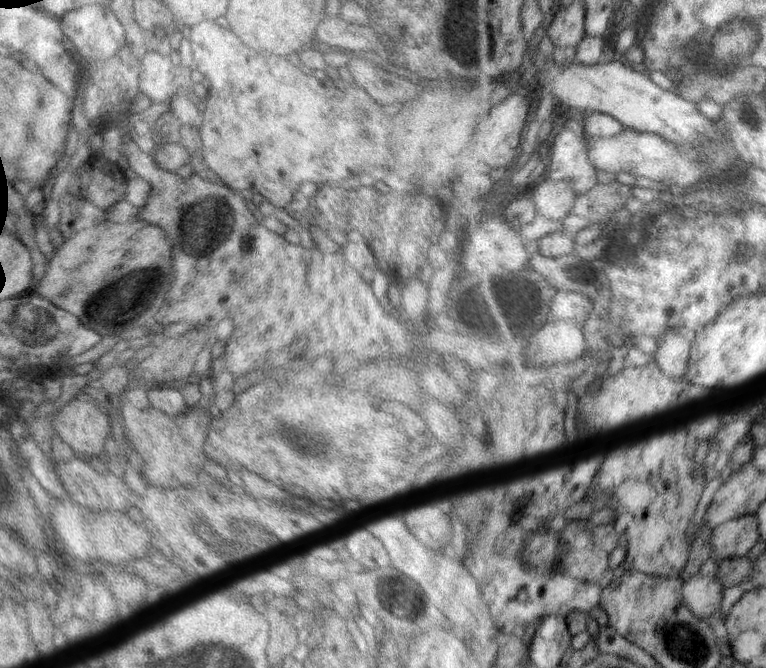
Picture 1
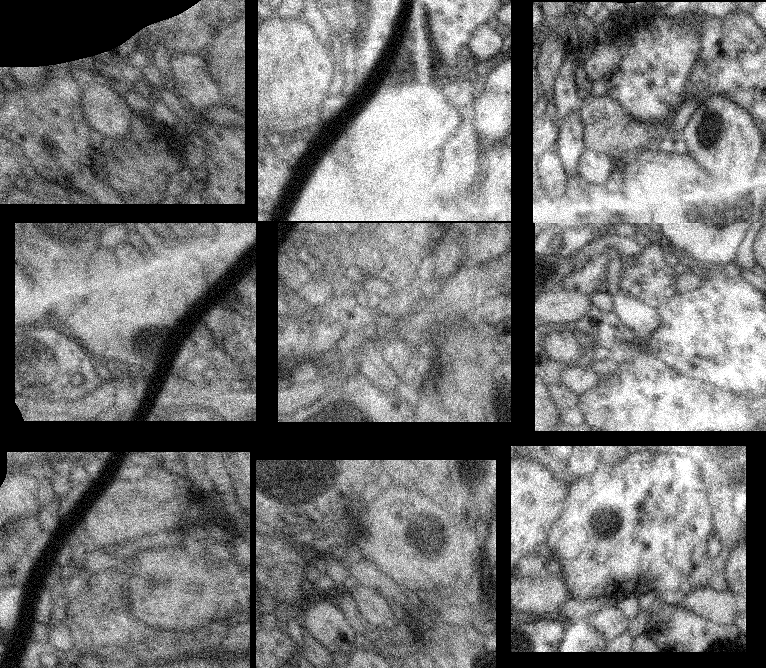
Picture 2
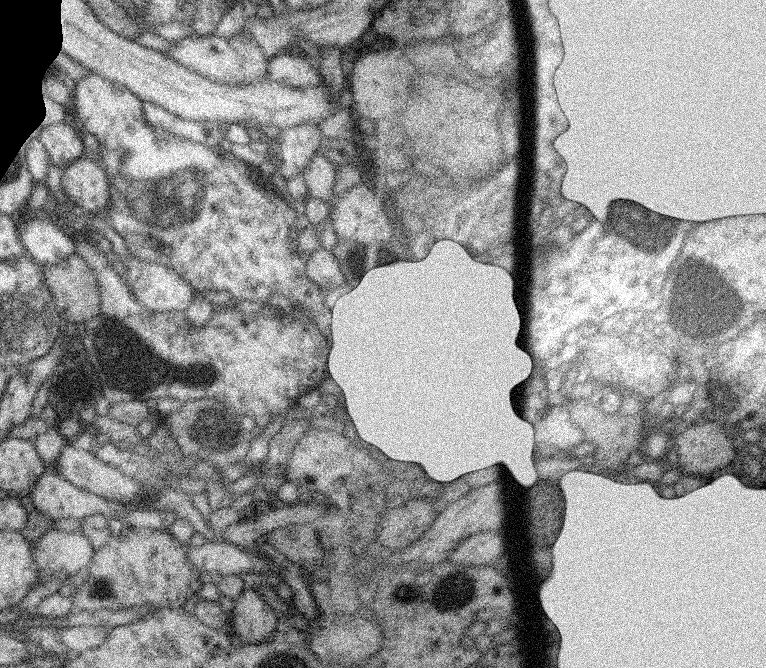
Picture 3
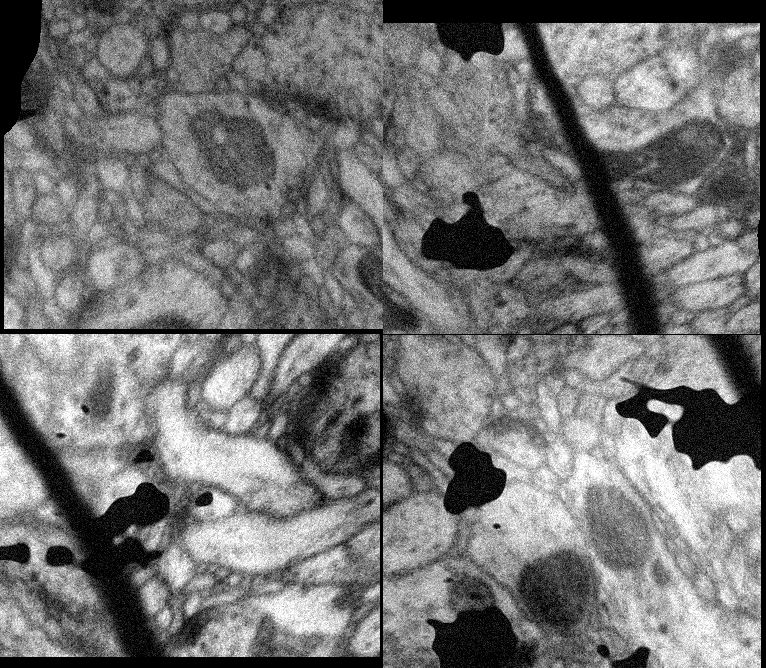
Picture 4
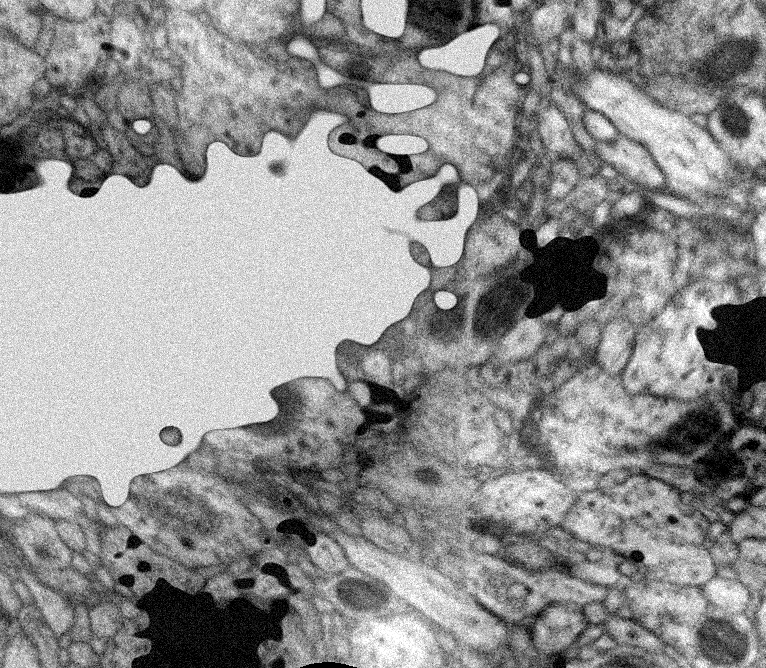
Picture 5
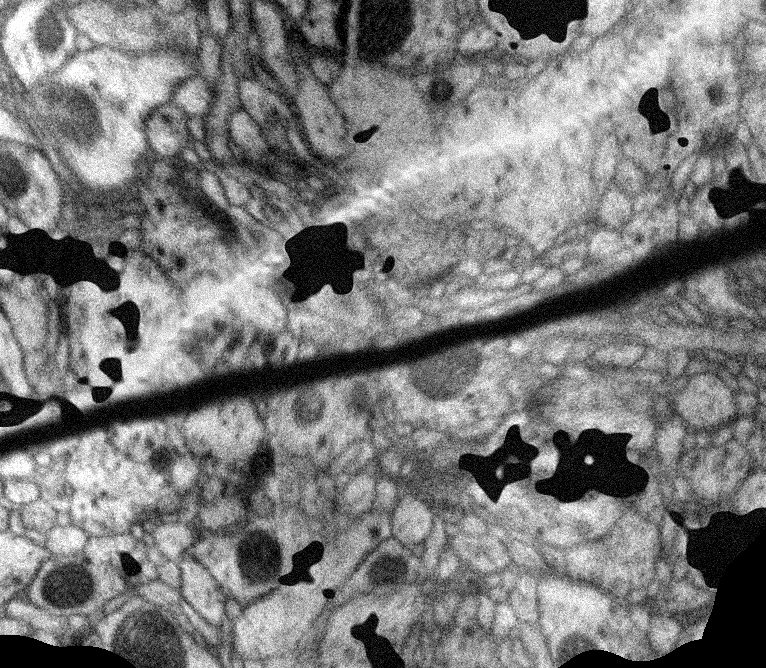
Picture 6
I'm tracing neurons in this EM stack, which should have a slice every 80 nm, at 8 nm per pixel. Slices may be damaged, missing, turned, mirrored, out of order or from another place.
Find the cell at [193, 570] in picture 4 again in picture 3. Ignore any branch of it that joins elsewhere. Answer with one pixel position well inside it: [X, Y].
[297, 144]

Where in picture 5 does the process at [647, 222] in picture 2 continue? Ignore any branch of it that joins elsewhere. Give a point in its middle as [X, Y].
[631, 158]

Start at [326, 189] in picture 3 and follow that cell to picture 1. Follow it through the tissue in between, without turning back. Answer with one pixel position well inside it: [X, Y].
[556, 197]

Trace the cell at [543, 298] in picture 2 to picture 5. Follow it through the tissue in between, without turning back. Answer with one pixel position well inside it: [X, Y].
[523, 341]

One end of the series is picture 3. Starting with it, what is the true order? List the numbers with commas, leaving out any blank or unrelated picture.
3, 4, 1, 5, 6, 2

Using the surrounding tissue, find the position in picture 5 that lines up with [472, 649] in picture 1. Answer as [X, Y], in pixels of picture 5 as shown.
[450, 637]

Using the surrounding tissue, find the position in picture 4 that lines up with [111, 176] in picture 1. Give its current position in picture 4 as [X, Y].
[530, 437]

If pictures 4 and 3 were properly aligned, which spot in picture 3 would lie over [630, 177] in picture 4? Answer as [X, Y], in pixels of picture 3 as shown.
[168, 383]

